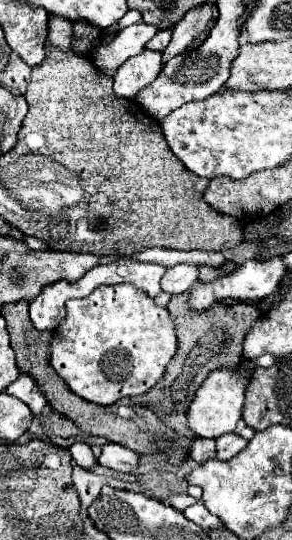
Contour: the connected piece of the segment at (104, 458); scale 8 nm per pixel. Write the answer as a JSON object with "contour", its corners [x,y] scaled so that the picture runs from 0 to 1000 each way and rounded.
{"contour":[[[373,820],[353,828],[339,857],[373,865],[373,869],[394,869],[394,872],[442,876],[442,872],[462,872],[476,865],[476,843],[462,835],[428,831],[408,820]]]}

